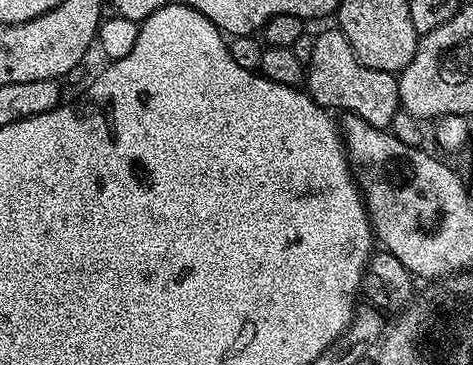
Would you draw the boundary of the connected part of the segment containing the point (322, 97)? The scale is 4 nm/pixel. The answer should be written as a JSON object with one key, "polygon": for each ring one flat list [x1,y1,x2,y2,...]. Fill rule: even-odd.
{"polygon":[[337,27,326,29,315,36,312,59,304,69,304,89,318,105,331,111,342,109,343,114,356,115,377,129,390,129,394,116,400,113,397,76,360,63,348,39]]}

